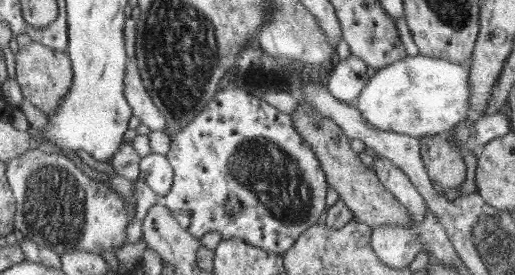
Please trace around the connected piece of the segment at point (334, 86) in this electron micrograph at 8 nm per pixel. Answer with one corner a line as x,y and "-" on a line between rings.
353,54
340,60
329,76
329,92
341,102
355,104
362,88
370,81
367,70
368,64

